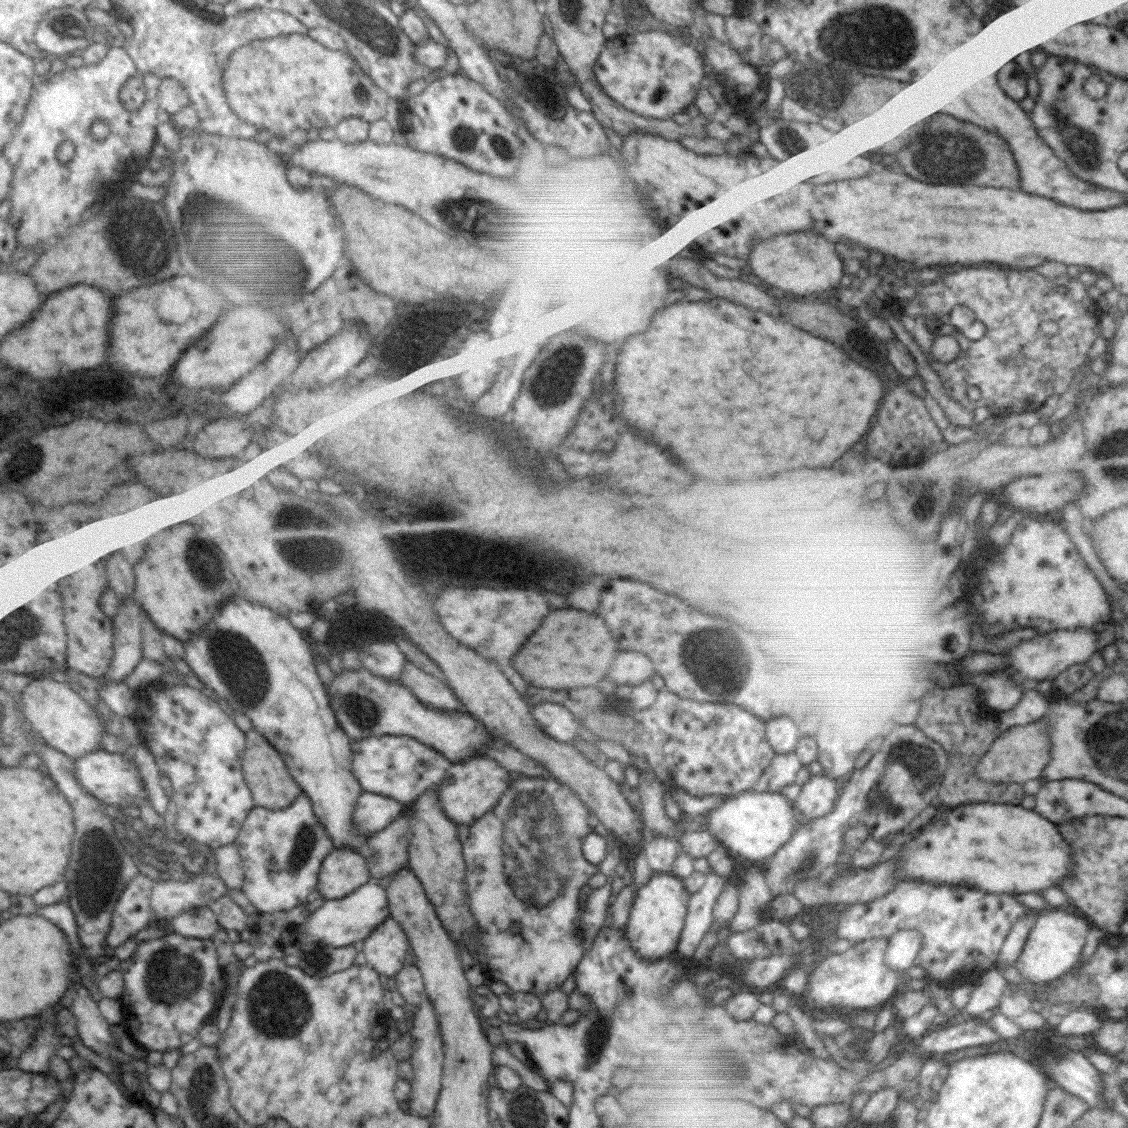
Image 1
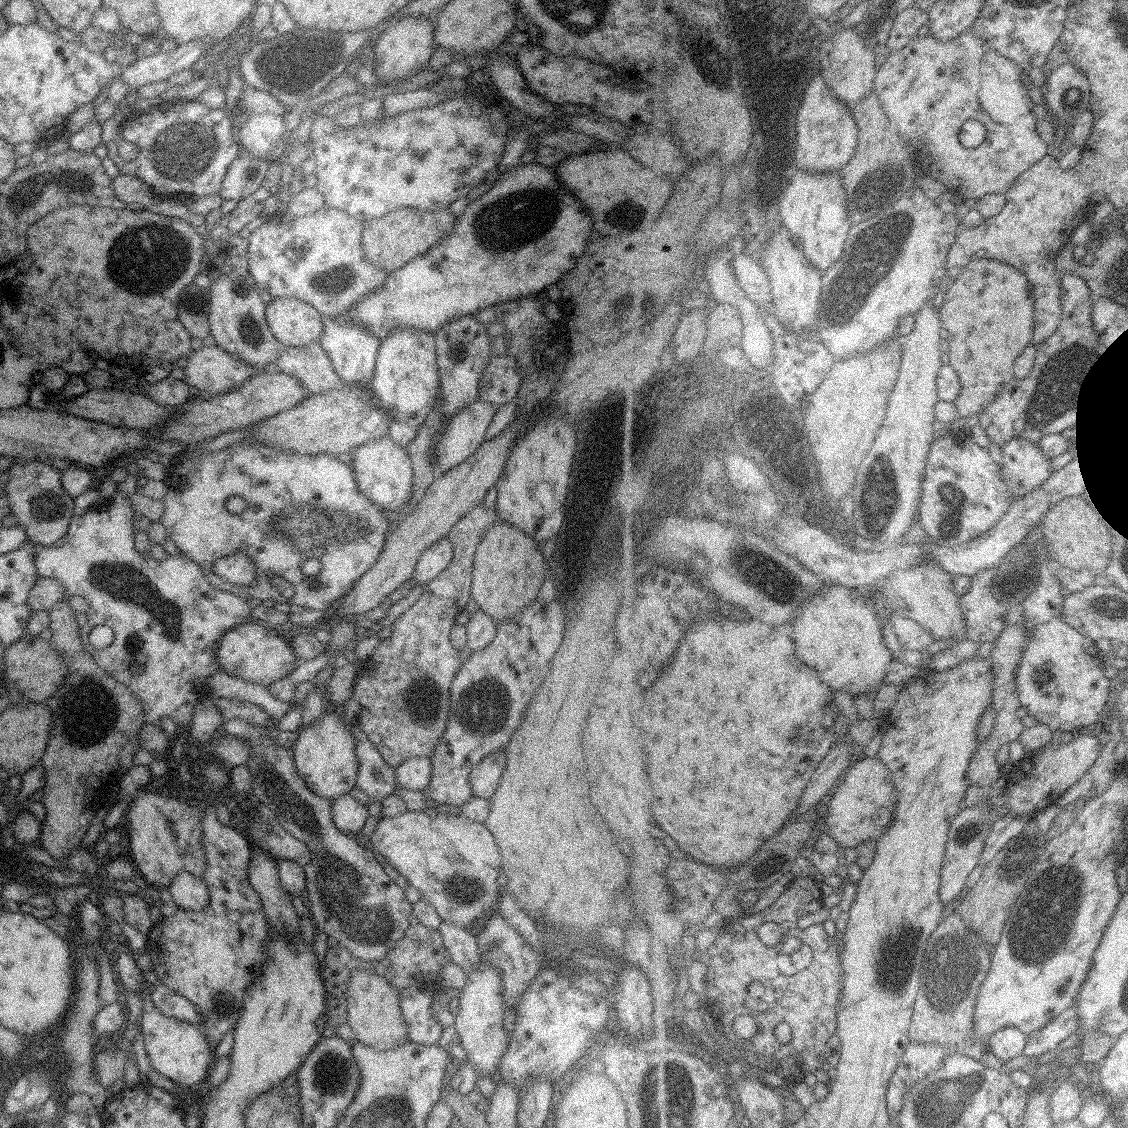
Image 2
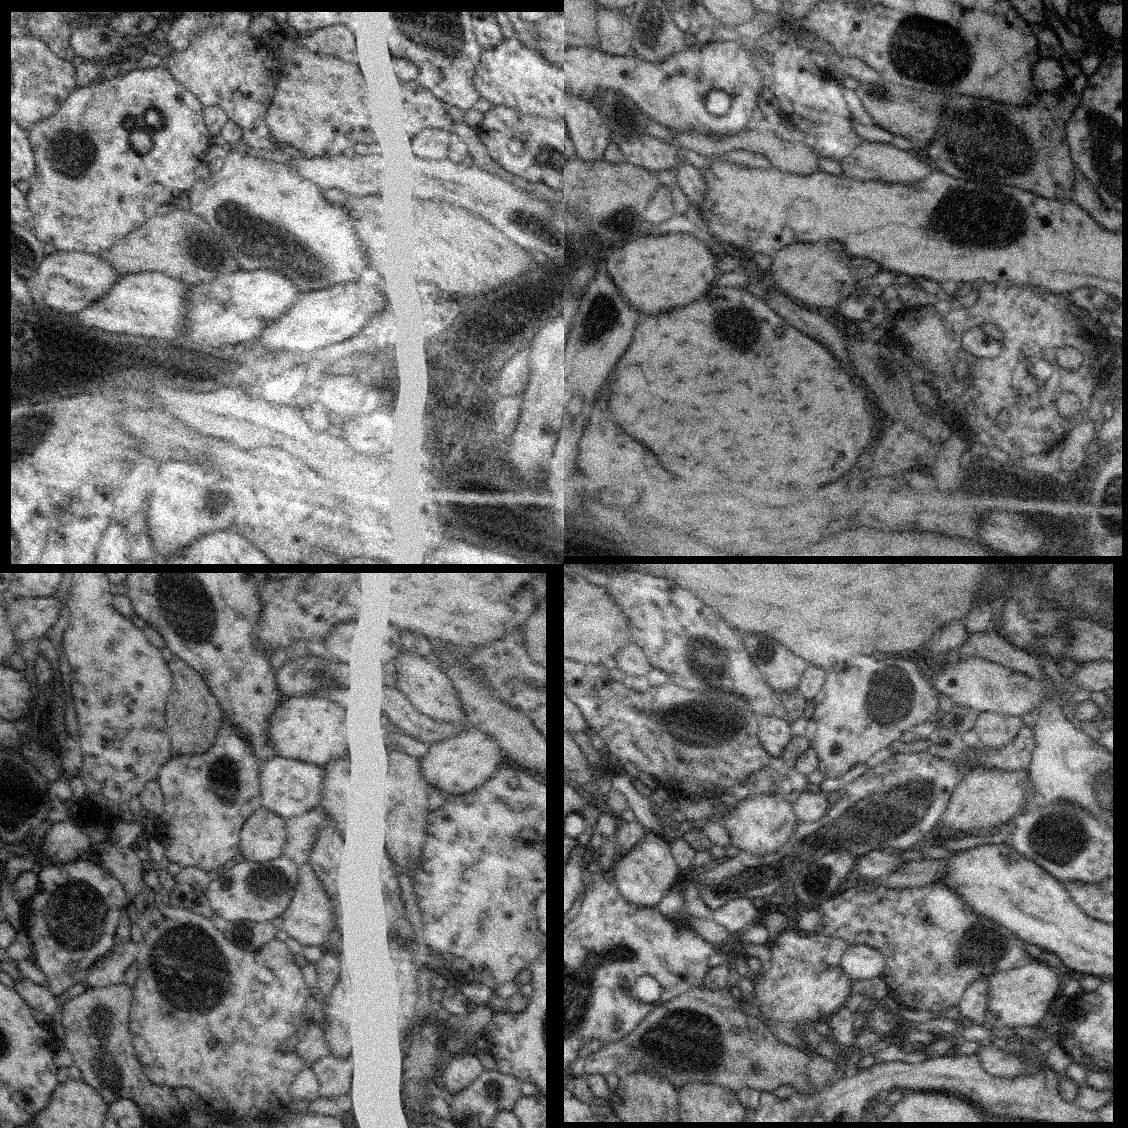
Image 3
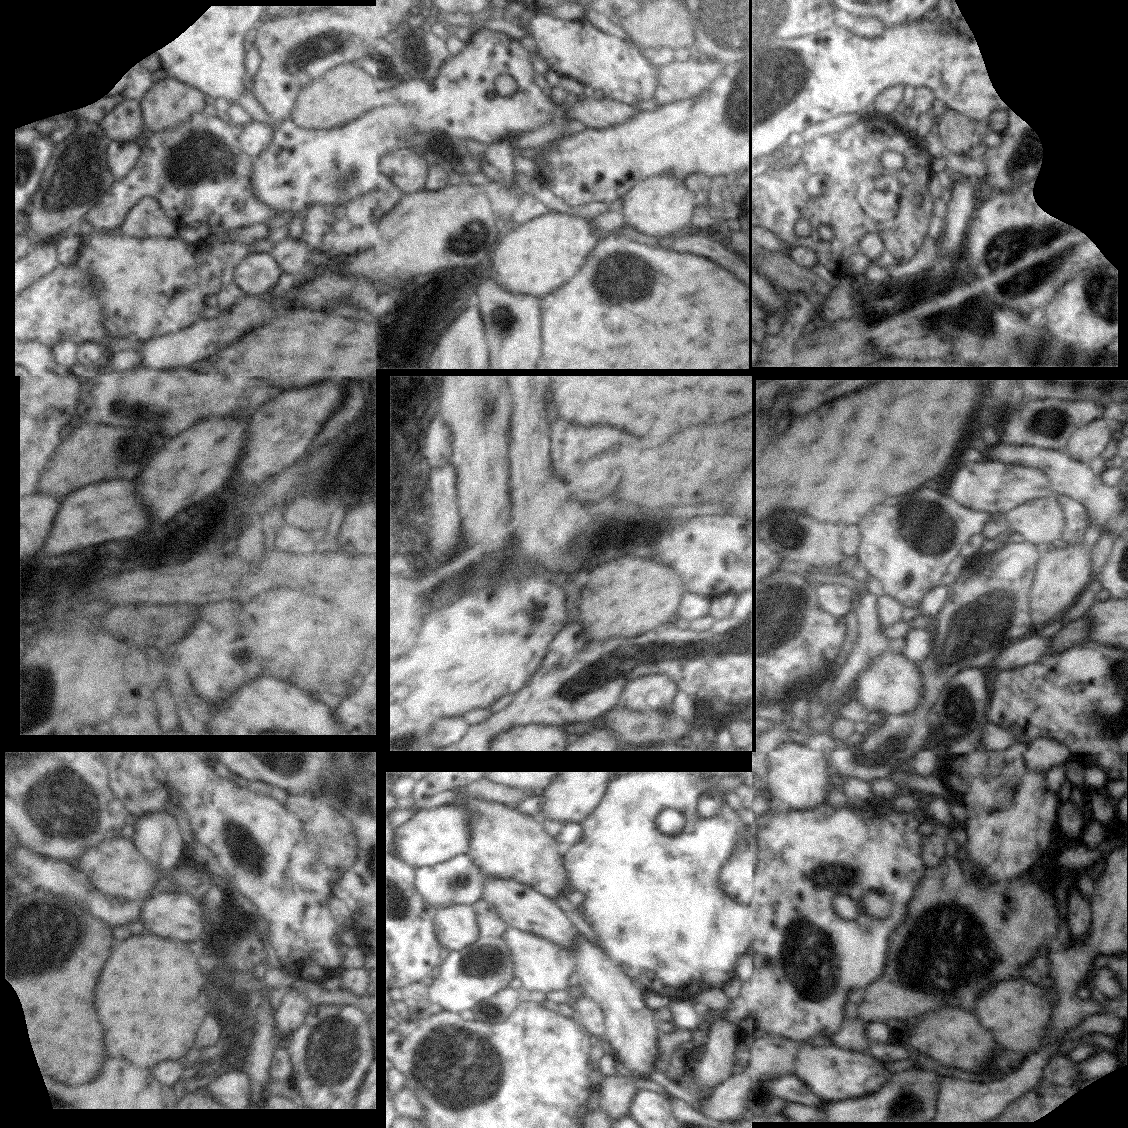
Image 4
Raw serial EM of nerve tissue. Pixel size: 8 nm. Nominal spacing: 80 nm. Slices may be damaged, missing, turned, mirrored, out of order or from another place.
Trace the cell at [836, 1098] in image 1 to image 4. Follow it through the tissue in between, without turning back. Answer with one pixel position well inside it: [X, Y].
[959, 937]

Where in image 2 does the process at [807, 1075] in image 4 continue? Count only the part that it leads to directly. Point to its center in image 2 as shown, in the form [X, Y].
[3, 582]

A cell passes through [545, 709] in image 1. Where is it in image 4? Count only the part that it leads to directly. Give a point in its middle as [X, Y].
[648, 693]

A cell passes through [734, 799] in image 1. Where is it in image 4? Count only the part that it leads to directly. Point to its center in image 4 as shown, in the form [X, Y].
[893, 684]

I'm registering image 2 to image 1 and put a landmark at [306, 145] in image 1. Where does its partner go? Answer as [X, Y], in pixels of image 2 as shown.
[933, 336]

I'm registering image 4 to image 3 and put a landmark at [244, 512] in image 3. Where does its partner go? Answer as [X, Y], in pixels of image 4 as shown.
[270, 659]

